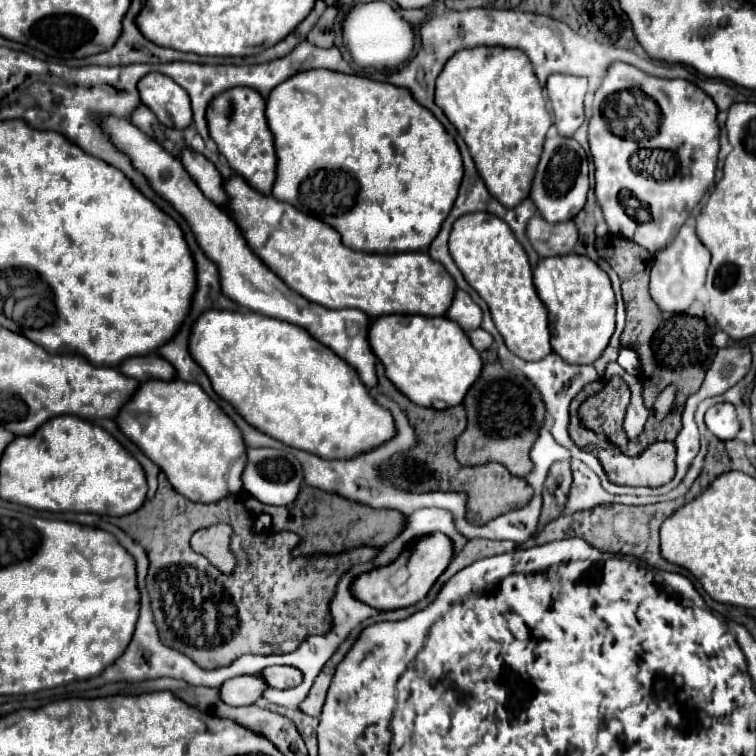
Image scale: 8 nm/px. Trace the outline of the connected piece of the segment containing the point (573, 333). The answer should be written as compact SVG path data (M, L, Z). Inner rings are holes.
M580 254L540 258L534 268L534 286L548 310L552 350L572 364L594 364L614 332L614 290L608 274L594 260Z

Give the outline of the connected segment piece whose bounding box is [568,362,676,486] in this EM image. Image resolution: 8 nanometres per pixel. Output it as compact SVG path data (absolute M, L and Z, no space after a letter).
M612 362L612 364L608 364L606 374L604 374L602 380L598 380L598 382L594 382L594 384L586 386L586 388L580 392L580 396L578 396L578 398L572 402L572 406L570 406L568 434L570 434L572 442L576 442L578 448L588 450L590 454L594 454L594 456L600 460L600 464L604 466L604 472L606 472L606 476L608 476L610 482L626 484L626 486L662 486L662 484L670 482L672 476L674 476L674 456L676 456L676 446L674 446L672 442L654 442L654 444L650 444L648 448L644 448L638 456L626 456L626 454L622 454L616 446L612 446L604 436L598 436L598 434L592 434L590 430L586 430L586 428L582 426L580 418L576 416L578 406L580 406L580 402L582 402L584 398L588 398L588 396L592 396L594 392L602 390L604 384L606 384L612 376L622 376L624 372L626 372L626 370L620 368L618 362Z

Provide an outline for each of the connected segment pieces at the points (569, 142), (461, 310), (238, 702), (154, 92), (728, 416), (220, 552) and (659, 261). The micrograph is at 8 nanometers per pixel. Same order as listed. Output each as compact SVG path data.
M554 136L544 142L544 150L540 156L540 162L536 166L536 174L532 180L530 198L540 212L540 216L550 222L568 222L572 220L586 204L588 194L588 158L584 148L574 138Z
M456 290L446 316L454 320L464 332L472 332L482 324L482 310L478 308L478 304L472 302L472 298L464 290Z
M238 676L230 678L220 686L220 698L228 702L230 706L250 706L256 704L262 698L262 692L266 690L266 682L262 676Z
M150 72L140 78L138 92L142 104L148 106L164 126L186 128L192 124L190 98L172 78L160 72Z
M716 404L716 406L712 406L706 412L706 426L720 440L724 440L724 442L734 440L738 430L740 430L736 408L732 404Z
M214 524L210 528L198 530L192 536L192 548L206 556L218 570L222 570L222 562L228 562L228 526Z
M682 226L672 244L668 244L658 256L650 269L649 292L652 300L666 312L684 312L696 298L696 292L704 286L706 270L710 266L710 252L698 240L696 230Z

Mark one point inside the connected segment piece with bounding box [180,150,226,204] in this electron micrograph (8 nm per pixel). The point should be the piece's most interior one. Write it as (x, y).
(204, 173)

